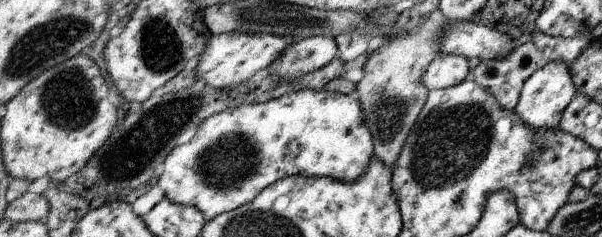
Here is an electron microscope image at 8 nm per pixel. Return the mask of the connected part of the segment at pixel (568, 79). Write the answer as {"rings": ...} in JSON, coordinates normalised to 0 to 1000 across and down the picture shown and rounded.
{"rings":[[[912,262],[887,312],[882,312],[865,371],[860,439],[854,468],[889,557],[922,557],[934,544],[935,473],[955,422],[960,371],[953,354],[945,278],[932,262]]]}

